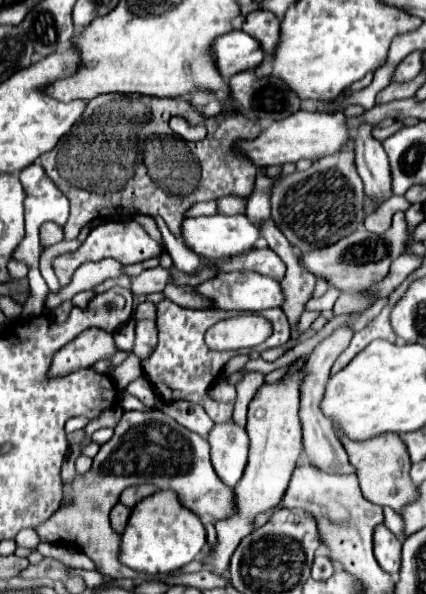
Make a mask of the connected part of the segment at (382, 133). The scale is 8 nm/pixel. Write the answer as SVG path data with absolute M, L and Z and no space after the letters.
M394 120L392 126L388 126L388 128L376 128L376 132L372 132L372 134L382 142L382 140L386 140L388 136L396 134L400 128L404 128L404 122L402 122L402 120Z

